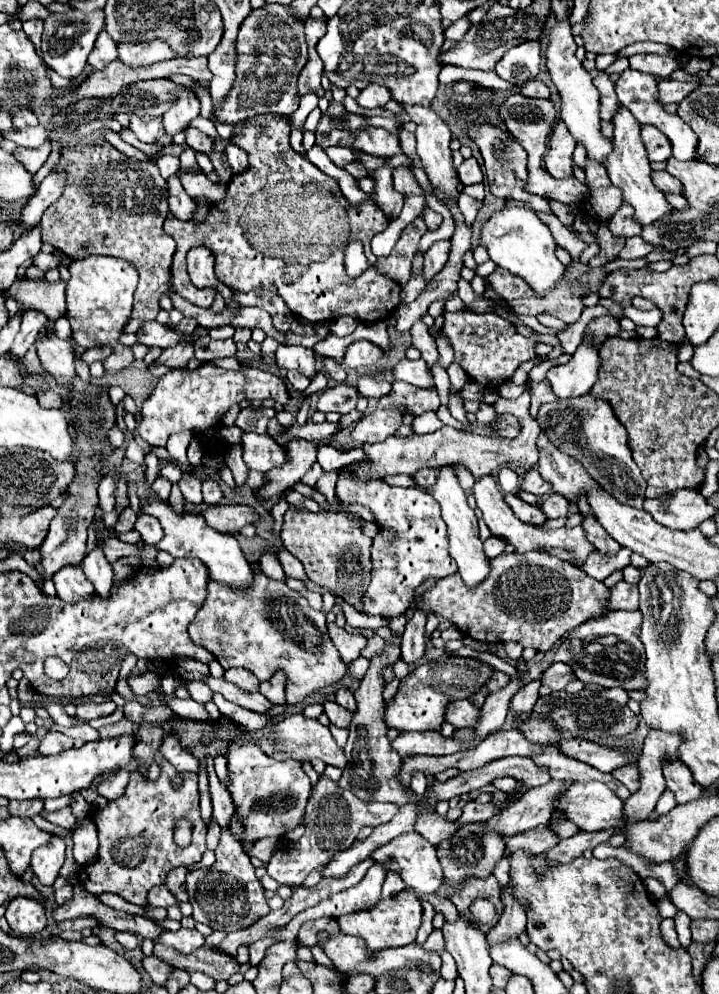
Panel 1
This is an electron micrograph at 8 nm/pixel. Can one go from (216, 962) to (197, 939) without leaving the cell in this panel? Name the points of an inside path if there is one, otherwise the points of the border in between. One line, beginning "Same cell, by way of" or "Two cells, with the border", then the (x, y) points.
Two cells, with the border (157, 942), (173, 947), (180, 953), (185, 954), (192, 953), (192, 951), (196, 951), (196, 949), (205, 945)

